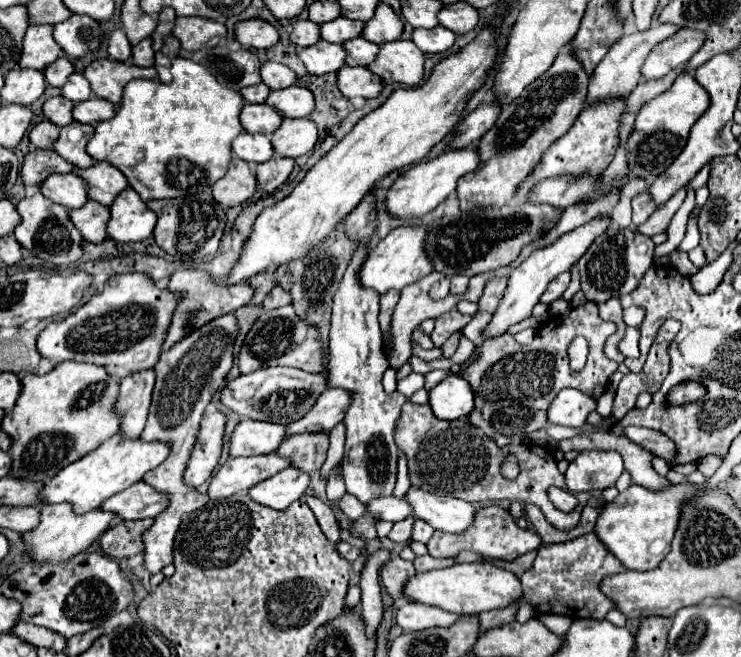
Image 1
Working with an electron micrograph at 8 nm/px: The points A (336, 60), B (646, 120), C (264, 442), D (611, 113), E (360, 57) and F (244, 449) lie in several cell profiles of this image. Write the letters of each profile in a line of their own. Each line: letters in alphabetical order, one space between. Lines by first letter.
A
B
C F
D
E

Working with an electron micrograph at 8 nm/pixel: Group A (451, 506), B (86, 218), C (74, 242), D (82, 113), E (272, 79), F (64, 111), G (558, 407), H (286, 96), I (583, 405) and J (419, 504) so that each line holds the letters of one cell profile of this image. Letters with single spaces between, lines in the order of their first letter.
A J
B
C
D
E
F
G I
H

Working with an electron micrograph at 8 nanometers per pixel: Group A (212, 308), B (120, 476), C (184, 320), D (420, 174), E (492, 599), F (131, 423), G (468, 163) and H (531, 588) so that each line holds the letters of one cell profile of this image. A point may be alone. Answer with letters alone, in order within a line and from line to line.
A C
B
D G
E
F
H

